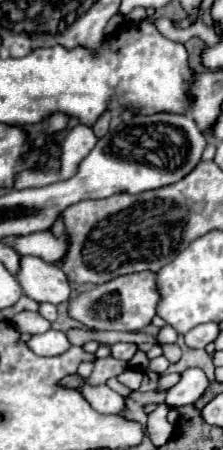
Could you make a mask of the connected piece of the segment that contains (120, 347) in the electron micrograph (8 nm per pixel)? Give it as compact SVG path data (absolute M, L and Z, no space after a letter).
M118 342L118 344L112 344L112 346L110 346L110 352L112 352L114 358L128 362L128 360L134 356L136 348L138 348L136 344L122 344L122 342Z

